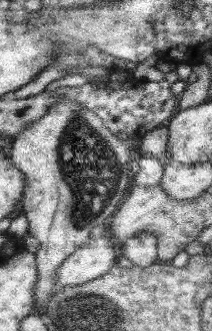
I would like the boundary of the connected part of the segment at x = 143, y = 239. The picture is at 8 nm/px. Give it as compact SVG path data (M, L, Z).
M154 232L139 233L124 243L122 248L125 257L136 266L147 268L160 261L159 237Z

